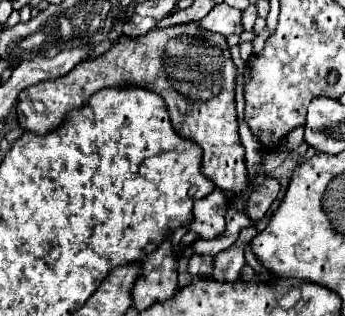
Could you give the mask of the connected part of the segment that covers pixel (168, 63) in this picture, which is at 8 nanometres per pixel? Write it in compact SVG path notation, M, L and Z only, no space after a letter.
M179 24L171 28L153 28L149 34L141 38L123 38L113 48L109 48L103 56L85 60L77 64L69 74L45 80L35 86L25 88L19 94L17 116L23 130L33 134L47 134L49 130L59 128L65 122L65 116L81 108L95 92L103 88L121 88L121 86L139 86L163 96L171 124L175 132L187 140L193 140L203 148L203 164L201 170L215 182L217 188L223 192L243 192L247 188L247 166L245 166L245 150L239 142L239 122L237 122L237 108L235 108L235 80L237 80L237 66L233 64L227 40L219 34L207 32L199 28L199 24Z

